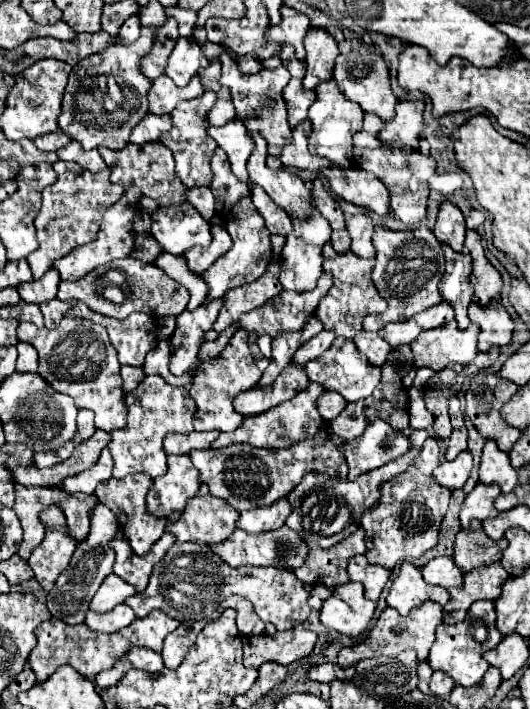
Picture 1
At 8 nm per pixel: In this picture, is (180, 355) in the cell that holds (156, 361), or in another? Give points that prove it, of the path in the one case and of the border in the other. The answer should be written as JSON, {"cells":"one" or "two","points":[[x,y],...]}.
{"cells":"two","points":[[170,339],[171,349],[170,359],[168,359],[168,361],[169,370],[171,371],[171,374],[175,375],[176,377],[189,376]]}

